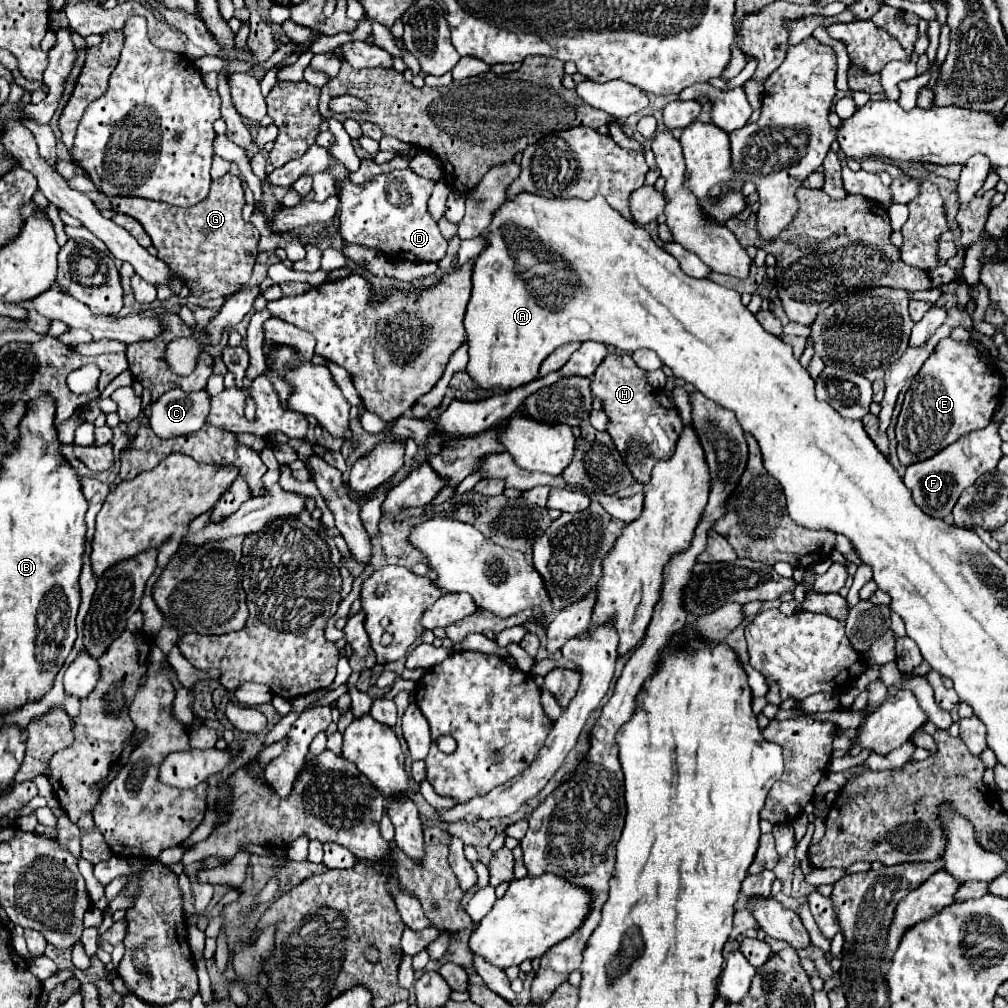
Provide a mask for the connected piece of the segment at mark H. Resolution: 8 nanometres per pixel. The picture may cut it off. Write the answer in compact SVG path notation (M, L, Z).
M608 353L604 361L598 365L590 385L592 395L600 399L602 409L610 419L608 433L612 441L616 443L634 479L642 485L650 481L652 469L660 459L668 459L670 455L674 455L678 435L684 427L678 411L658 405L658 391L646 381L646 375L648 371L638 369L638 365L634 365L632 355Z

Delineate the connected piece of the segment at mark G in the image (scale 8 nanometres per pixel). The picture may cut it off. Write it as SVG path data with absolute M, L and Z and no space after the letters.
M226 173L224 177L214 179L208 197L190 209L178 209L174 205L140 197L110 197L110 203L118 213L140 222L157 249L157 257L174 269L174 273L190 277L192 295L200 299L220 299L236 293L250 281L256 265L260 233L252 223L242 219L244 191L236 175Z

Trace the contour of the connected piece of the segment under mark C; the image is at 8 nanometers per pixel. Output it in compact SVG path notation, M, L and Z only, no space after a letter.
M172 389L152 403L152 431L164 439L190 435L206 425L206 413L210 413L210 395L204 389L196 393Z

